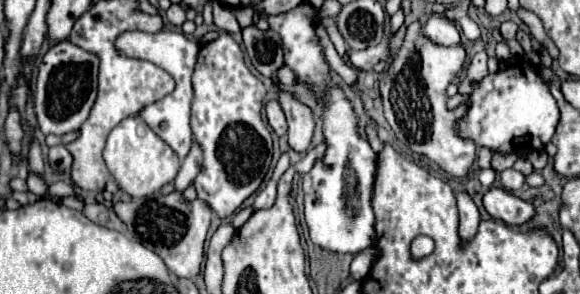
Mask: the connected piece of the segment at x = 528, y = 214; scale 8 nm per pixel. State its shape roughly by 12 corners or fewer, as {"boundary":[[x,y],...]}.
{"boundary":[[489,188],[483,206],[491,218],[521,226],[535,206],[503,188]]}

